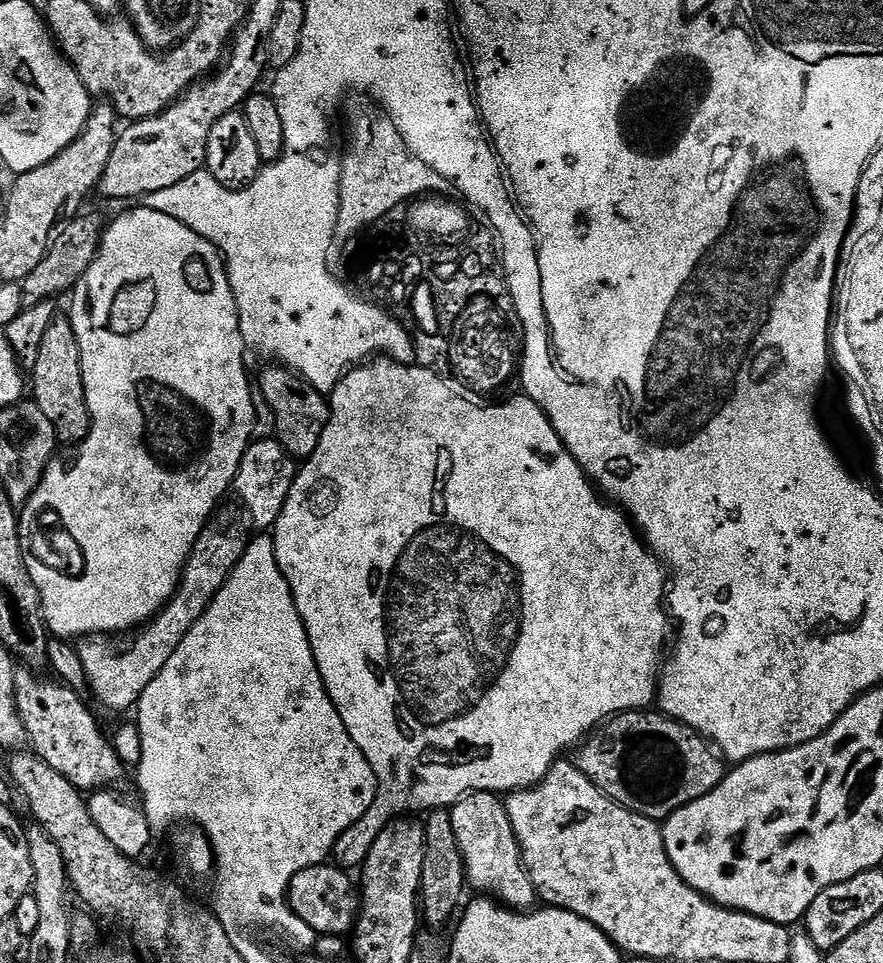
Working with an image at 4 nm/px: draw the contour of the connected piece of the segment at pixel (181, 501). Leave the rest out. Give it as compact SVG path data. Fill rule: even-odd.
M143 206L136 207L133 212L122 213L113 224L105 227L94 262L86 270L84 277L76 283L70 296L70 319L78 338L78 350L82 358L82 382L86 386L86 406L92 415L92 425L87 438L78 447L65 447L55 457L54 466L44 471L44 476L36 487L36 496L42 498L42 502L51 502L54 508L59 509L72 532L76 532L76 540L84 544L84 552L88 552L88 576L84 576L84 580L79 582L70 582L48 569L38 566L30 569L30 578L34 578L34 586L38 586L44 623L53 637L84 638L89 634L124 634L127 633L127 628L136 630L151 620L175 594L180 572L188 561L194 542L198 542L198 538L213 519L221 503L219 500L227 492L229 495L233 491L242 458L254 439L254 384L253 381L252 384L248 381L248 368L244 365L246 349L238 322L238 306L230 290L228 269L224 266L223 256L209 240L194 234L194 230L178 222L178 218L170 218L170 214L158 214L158 210Z

